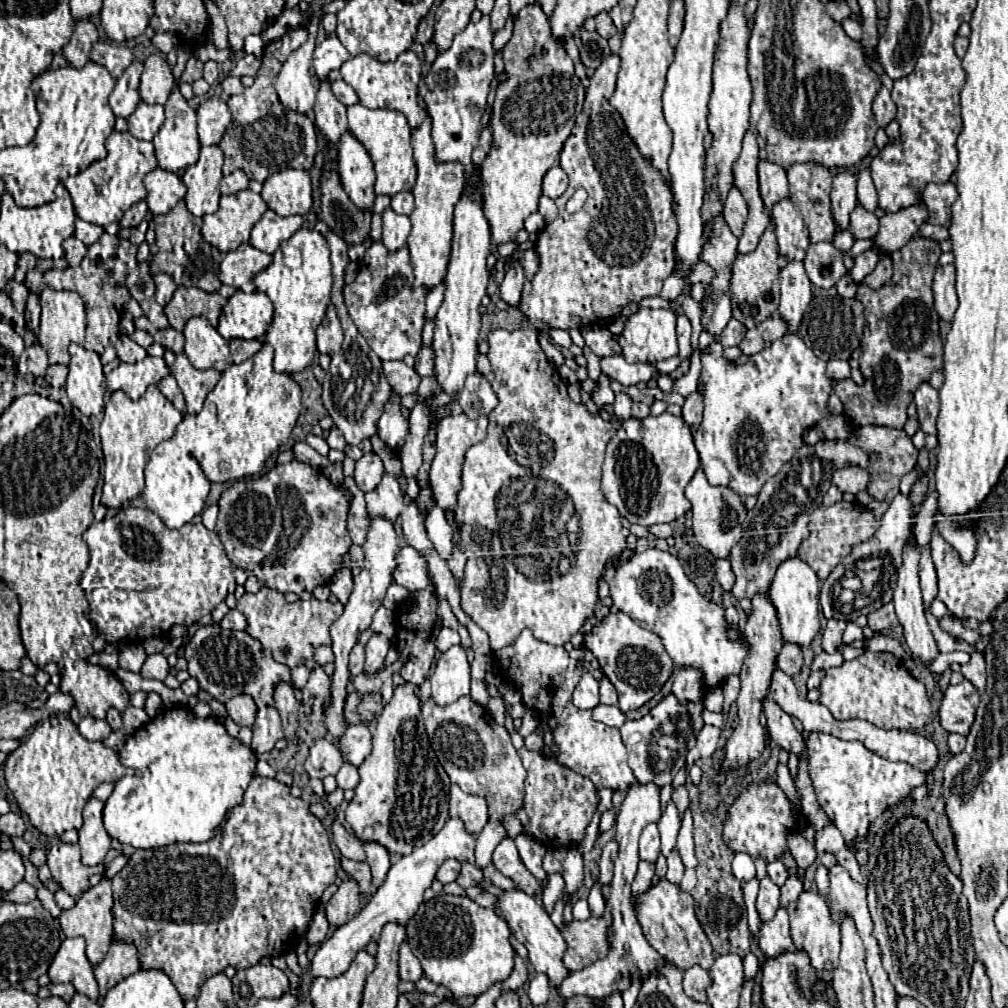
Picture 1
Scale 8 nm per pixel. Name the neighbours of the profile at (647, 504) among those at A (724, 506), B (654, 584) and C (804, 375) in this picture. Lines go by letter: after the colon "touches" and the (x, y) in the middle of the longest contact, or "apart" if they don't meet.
A: touches (687, 485)
B: apart
C: touches (696, 449)

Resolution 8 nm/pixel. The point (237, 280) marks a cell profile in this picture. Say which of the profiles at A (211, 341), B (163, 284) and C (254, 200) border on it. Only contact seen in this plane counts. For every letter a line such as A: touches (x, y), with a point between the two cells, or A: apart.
A: apart
B: apart
C: touches (237, 247)

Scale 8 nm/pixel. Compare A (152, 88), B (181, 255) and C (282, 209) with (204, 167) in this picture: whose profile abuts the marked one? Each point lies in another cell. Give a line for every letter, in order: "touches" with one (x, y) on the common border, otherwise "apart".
A: apart
B: touches (189, 211)
C: apart

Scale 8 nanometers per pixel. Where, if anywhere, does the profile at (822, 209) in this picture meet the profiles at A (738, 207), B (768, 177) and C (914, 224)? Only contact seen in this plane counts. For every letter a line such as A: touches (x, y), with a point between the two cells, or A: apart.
A: apart
B: touches (787, 182)
C: apart

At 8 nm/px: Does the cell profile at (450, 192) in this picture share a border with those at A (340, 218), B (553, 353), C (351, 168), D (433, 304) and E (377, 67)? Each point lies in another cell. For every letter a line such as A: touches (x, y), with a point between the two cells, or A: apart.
A: apart
B: apart
C: apart
D: touches (436, 284)
E: touches (421, 110)

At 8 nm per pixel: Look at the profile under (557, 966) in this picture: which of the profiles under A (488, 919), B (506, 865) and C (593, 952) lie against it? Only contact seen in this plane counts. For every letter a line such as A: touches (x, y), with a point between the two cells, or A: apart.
A: touches (504, 919)
B: touches (524, 891)
C: touches (565, 951)

